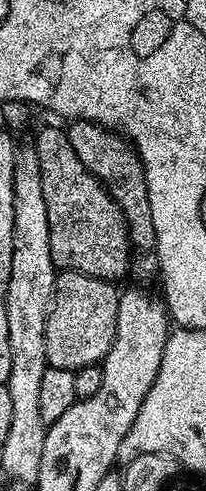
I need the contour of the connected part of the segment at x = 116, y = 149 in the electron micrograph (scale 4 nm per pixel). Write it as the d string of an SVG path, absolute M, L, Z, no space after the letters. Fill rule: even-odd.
M78 119L70 122L67 130L71 141L71 149L75 149L75 154L78 155L79 161L83 161L83 165L87 170L107 189L107 193L113 198L115 205L119 205L119 209L127 221L130 248L137 249L137 247L141 247L141 251L134 250L131 255L132 278L156 280L159 275L159 268L155 250L157 245L155 241L155 224L151 221L151 197L147 197L147 177L145 176L145 166L139 157L139 153L126 136L110 131L108 127L102 127L99 123L92 123L90 119Z

